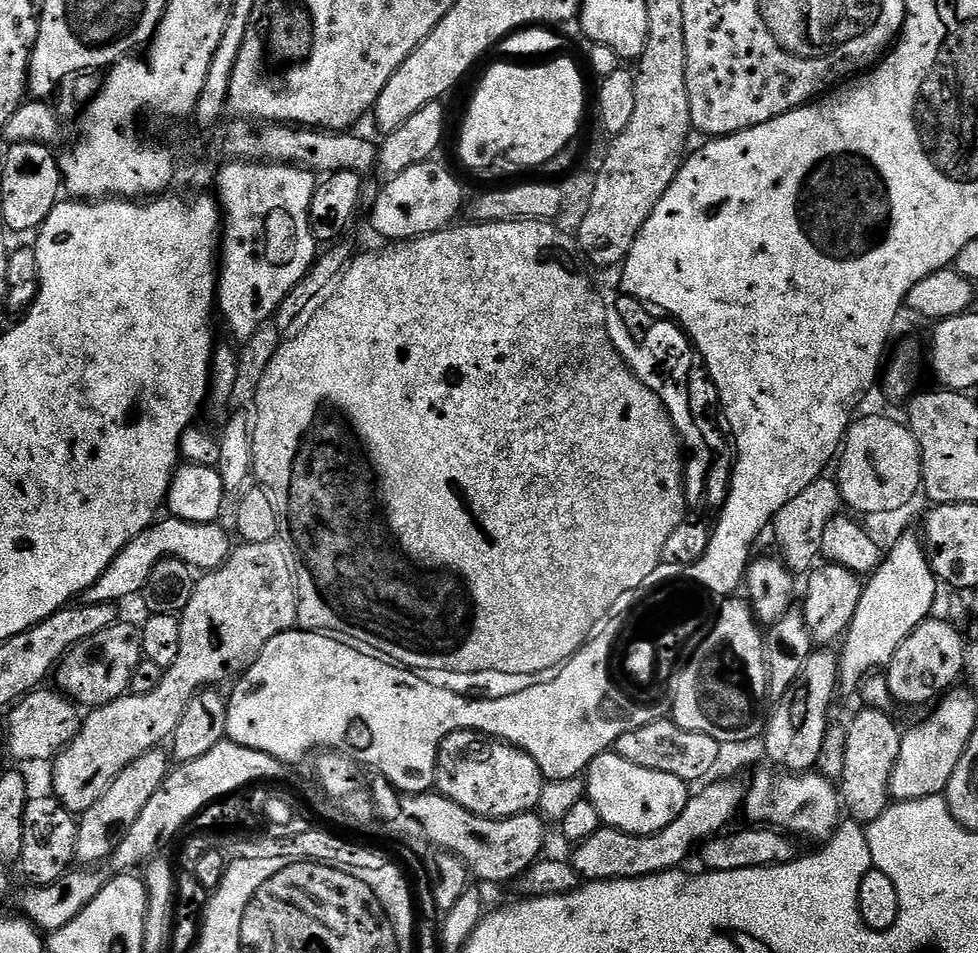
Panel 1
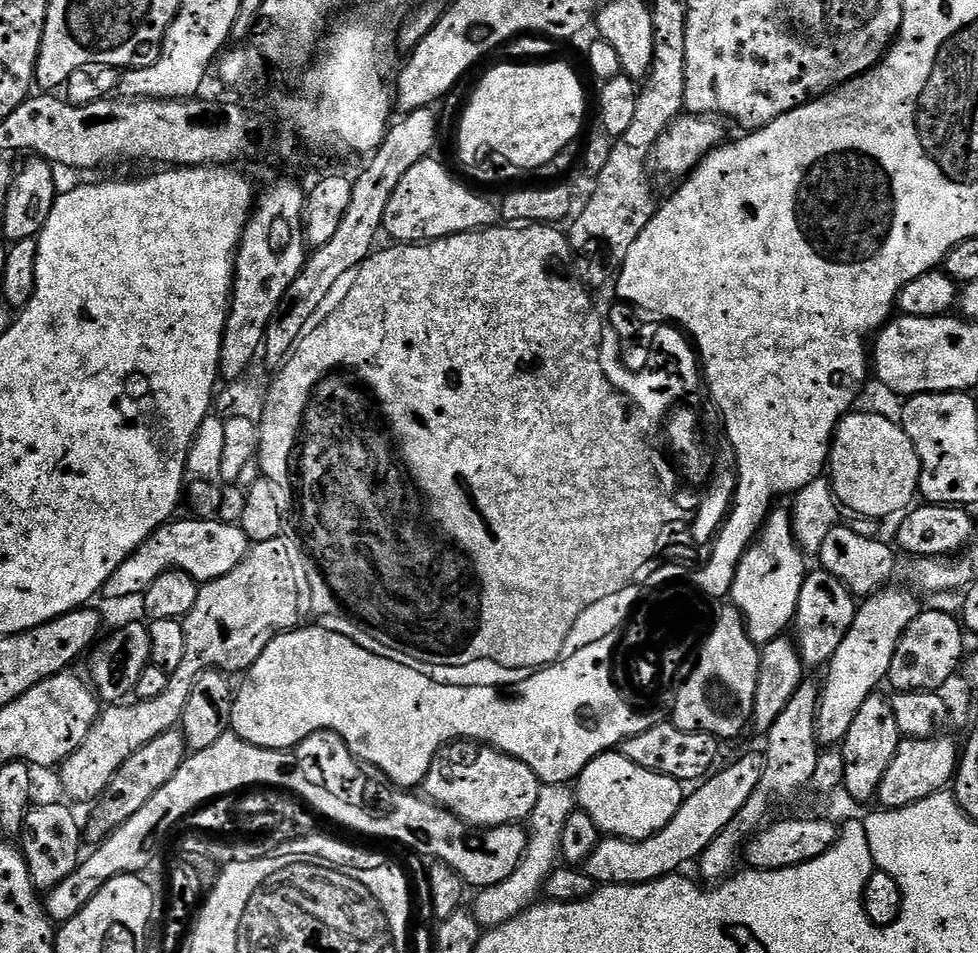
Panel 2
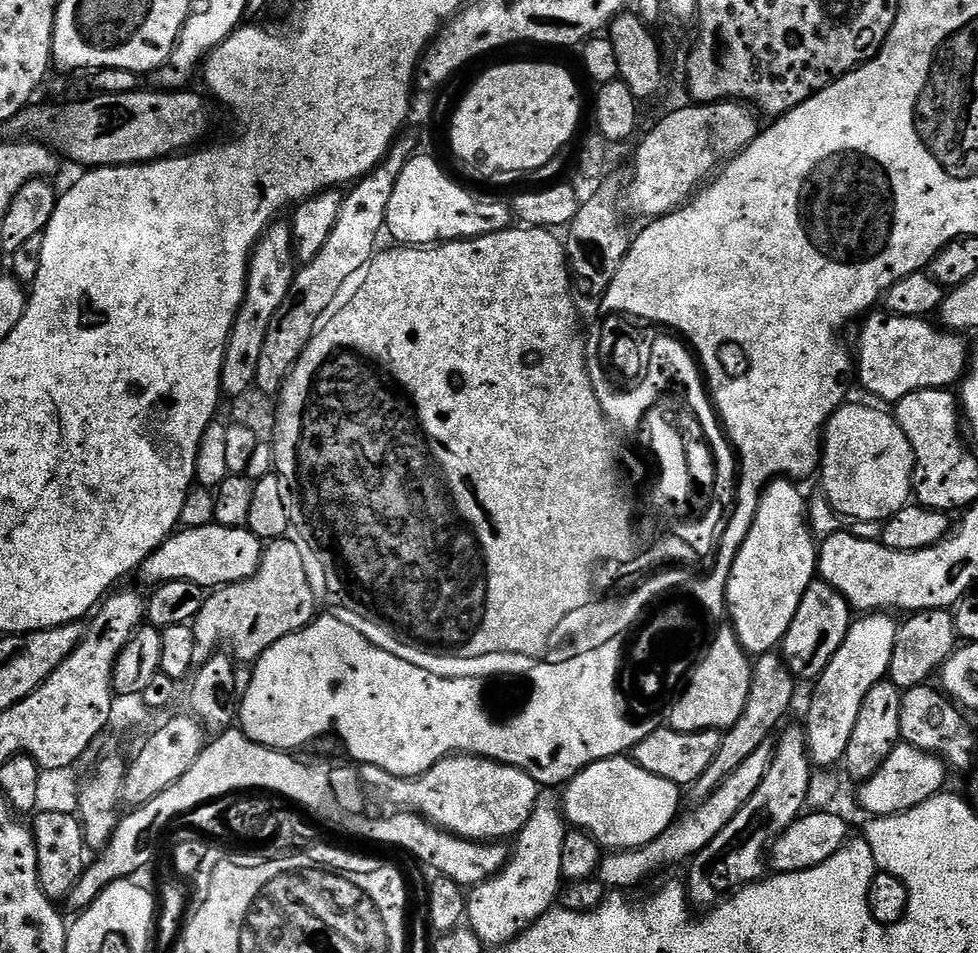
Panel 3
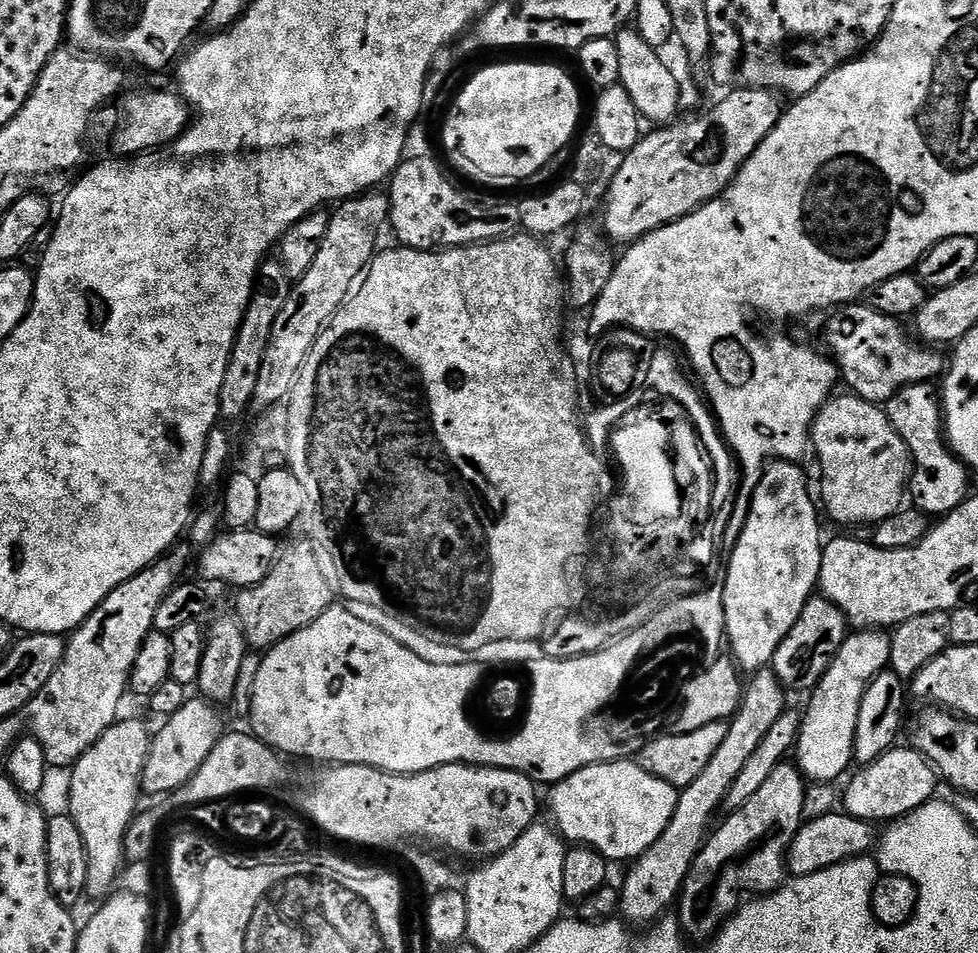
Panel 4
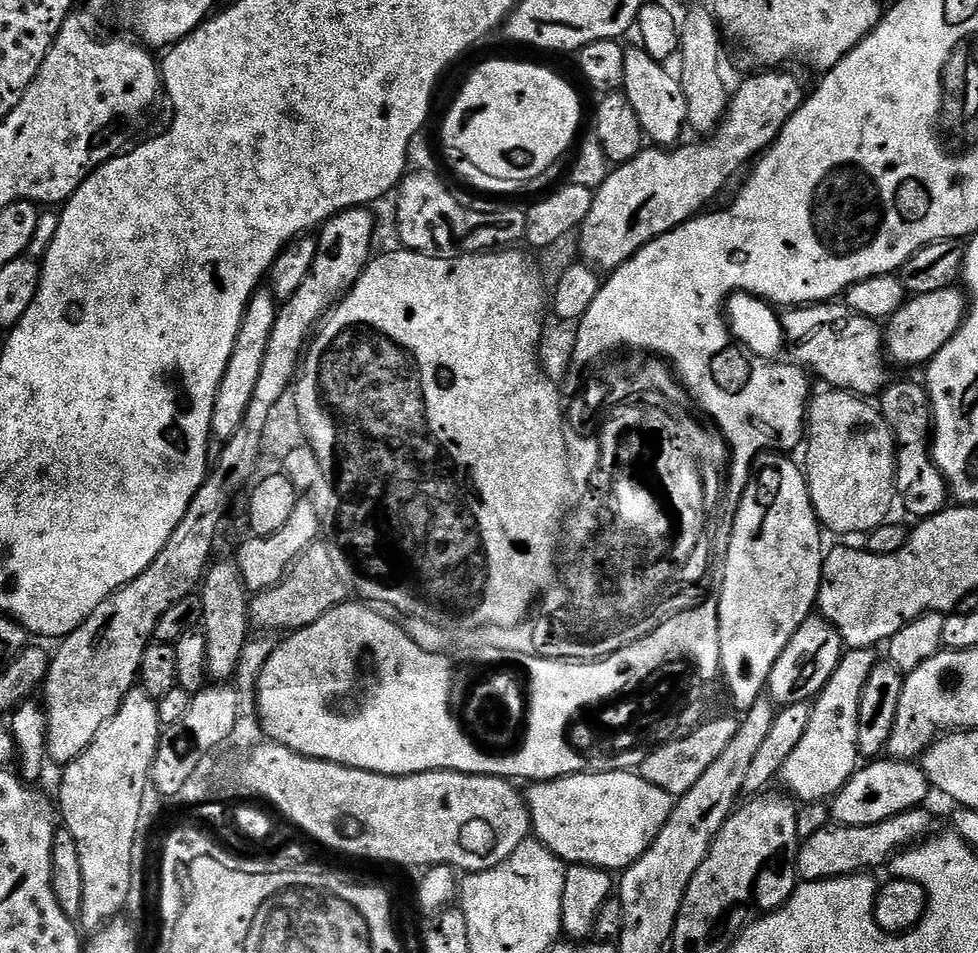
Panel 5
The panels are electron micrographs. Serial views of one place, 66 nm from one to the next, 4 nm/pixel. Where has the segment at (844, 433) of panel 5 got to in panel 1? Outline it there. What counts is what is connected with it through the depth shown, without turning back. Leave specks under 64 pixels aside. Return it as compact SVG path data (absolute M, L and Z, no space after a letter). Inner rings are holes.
M864 416L861 420L859 417L844 437L835 468L834 479L840 487L841 501L847 507L849 504L853 513L869 512L872 516L906 507L916 492L918 496L924 479L920 447L911 428L888 416Z

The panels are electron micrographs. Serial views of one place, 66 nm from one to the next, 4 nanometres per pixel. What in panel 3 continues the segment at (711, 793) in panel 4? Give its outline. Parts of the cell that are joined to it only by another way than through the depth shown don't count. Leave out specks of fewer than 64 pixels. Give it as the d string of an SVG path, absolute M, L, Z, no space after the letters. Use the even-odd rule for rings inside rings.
M773 650L764 653L763 656L755 657L752 665L750 698L746 698L746 710L742 710L742 718L738 718L738 722L734 722L734 726L721 735L718 754L714 754L714 762L710 762L710 770L706 770L706 774L702 774L702 778L696 780L694 791L696 791L697 801L707 798L726 777L734 774L734 770L738 770L738 766L742 766L742 762L746 762L746 758L750 758L750 754L758 750L758 746L769 743L773 739L772 731L776 727L779 729L785 723L784 715L792 708L796 687L798 681L791 670L784 665L784 657L779 651Z

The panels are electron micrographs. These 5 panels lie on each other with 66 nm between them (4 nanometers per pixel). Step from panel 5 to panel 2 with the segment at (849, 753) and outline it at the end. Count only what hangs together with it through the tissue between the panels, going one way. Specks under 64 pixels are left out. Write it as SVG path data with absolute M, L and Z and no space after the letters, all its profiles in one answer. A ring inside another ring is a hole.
M888 586L881 591L873 592L857 607L854 622L850 626L846 638L842 638L842 646L838 646L838 650L826 665L828 677L822 680L820 705L816 715L816 739L821 745L843 745L846 730L850 730L858 710L862 710L862 702L866 702L866 698L870 698L879 689L876 687L880 683L883 685L887 681L890 662L894 662L894 650L900 639L904 637L906 626L910 626L910 622L914 622L914 618L922 611L922 604L916 601L917 593L915 591L912 591L913 593L903 592L900 588L892 587Z

